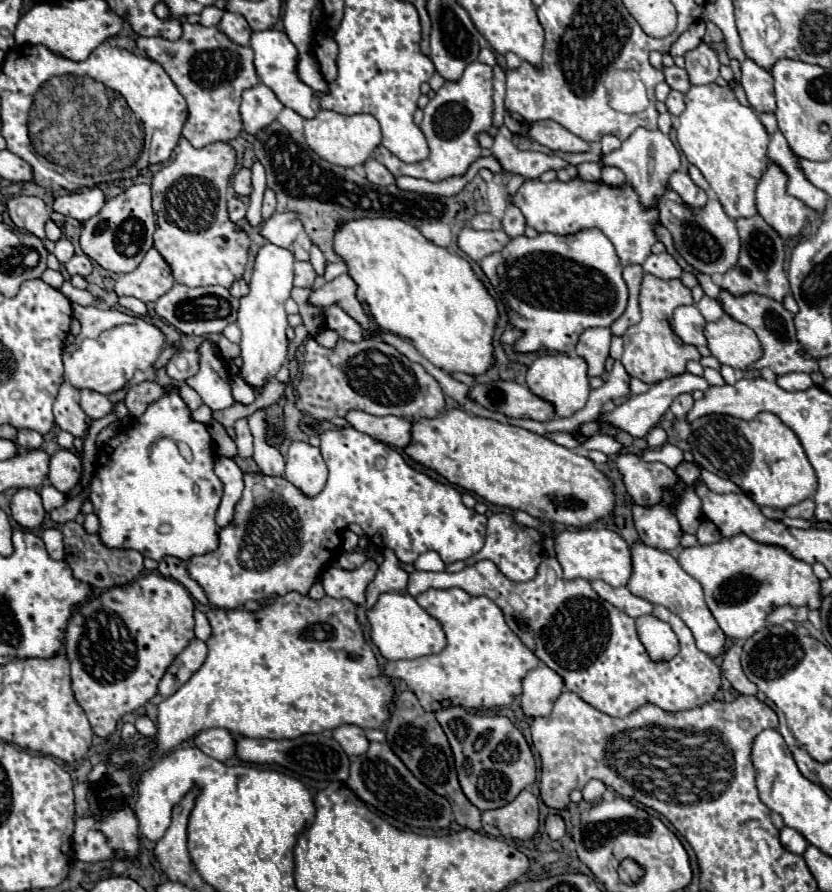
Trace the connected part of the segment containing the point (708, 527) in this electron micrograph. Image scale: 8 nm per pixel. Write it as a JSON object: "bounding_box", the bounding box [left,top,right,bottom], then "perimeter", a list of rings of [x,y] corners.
{"bounding_box":[696,521,722,545],"perimeter":[[[702,521],[700,527],[698,527],[696,537],[698,537],[698,543],[708,545],[708,543],[716,543],[716,541],[720,541],[722,535],[720,535],[718,527],[716,527],[712,521]]]}

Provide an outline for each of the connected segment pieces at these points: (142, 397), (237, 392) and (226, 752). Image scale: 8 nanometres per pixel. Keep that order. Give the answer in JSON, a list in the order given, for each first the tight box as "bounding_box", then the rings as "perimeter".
[{"bounding_box":[124,381,168,417],"perimeter":[[[144,381],[144,383],[138,383],[138,385],[132,385],[124,397],[124,403],[130,411],[130,417],[140,417],[140,413],[144,413],[144,409],[158,401],[160,397],[164,397],[168,391],[154,383],[154,381]]]},{"bounding_box":[232,375,256,405],"perimeter":[[[236,375],[236,377],[232,377],[232,395],[234,395],[234,399],[238,401],[238,403],[242,403],[242,405],[250,405],[250,403],[254,403],[254,399],[256,399],[256,393]]]},{"bounding_box":[194,729,236,761],"perimeter":[[[206,729],[194,737],[194,743],[200,751],[218,761],[228,761],[236,753],[236,741],[228,729]]]}]

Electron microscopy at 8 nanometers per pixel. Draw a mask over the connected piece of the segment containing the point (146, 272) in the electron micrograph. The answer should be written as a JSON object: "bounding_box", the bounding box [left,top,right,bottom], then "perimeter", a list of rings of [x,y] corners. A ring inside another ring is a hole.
{"bounding_box":[114,247,174,303],"perimeter":[[[152,247],[146,253],[144,261],[134,271],[122,275],[116,281],[114,291],[120,297],[132,295],[144,303],[150,303],[150,301],[156,301],[158,297],[162,297],[172,285],[174,285],[174,277],[172,277],[170,265]]]}

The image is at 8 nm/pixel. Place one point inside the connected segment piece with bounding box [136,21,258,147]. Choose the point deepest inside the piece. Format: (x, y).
(210, 71)

